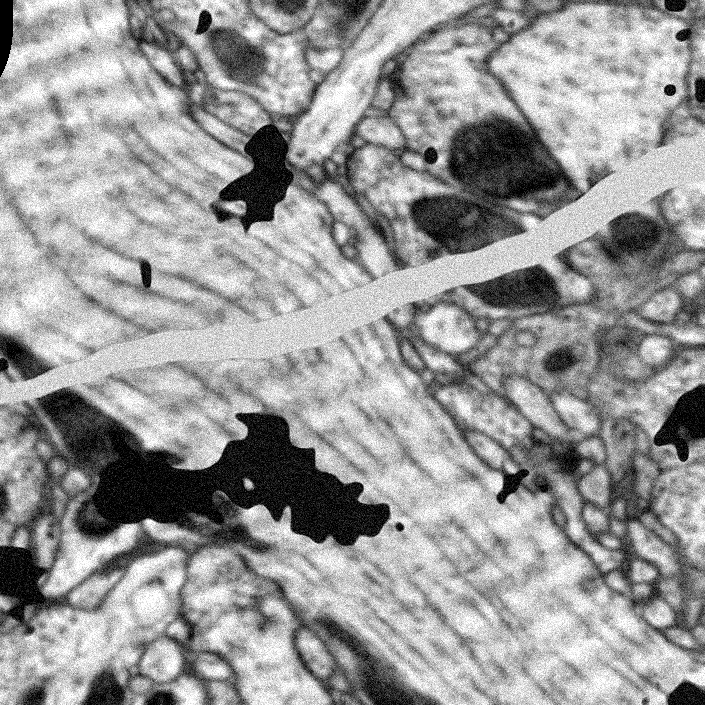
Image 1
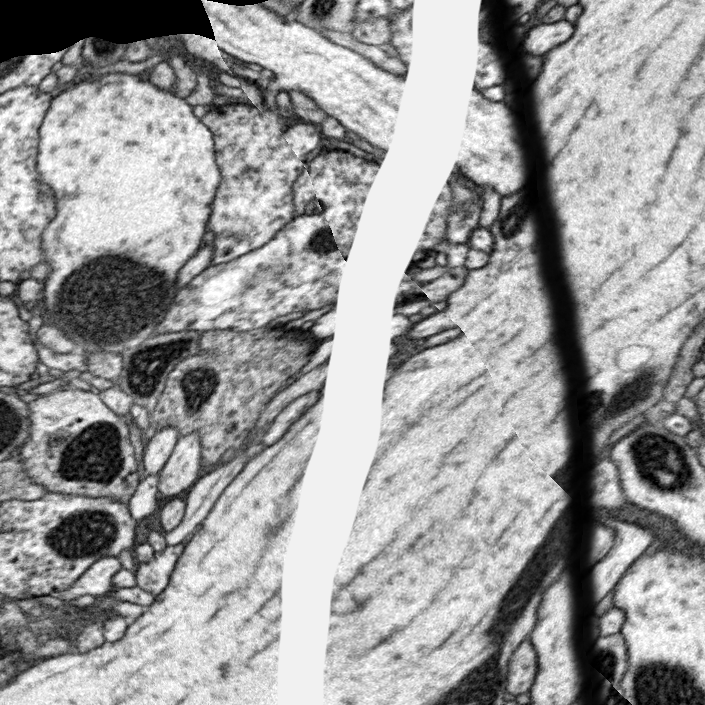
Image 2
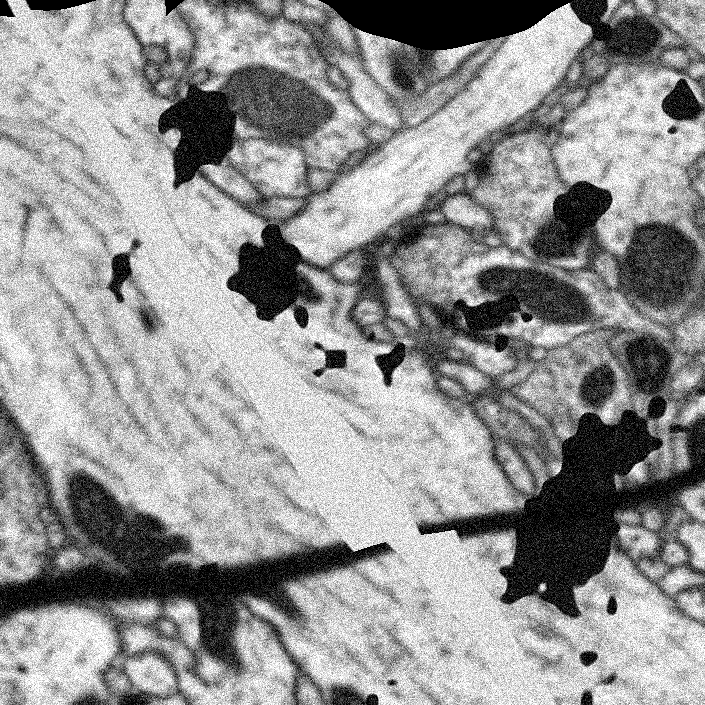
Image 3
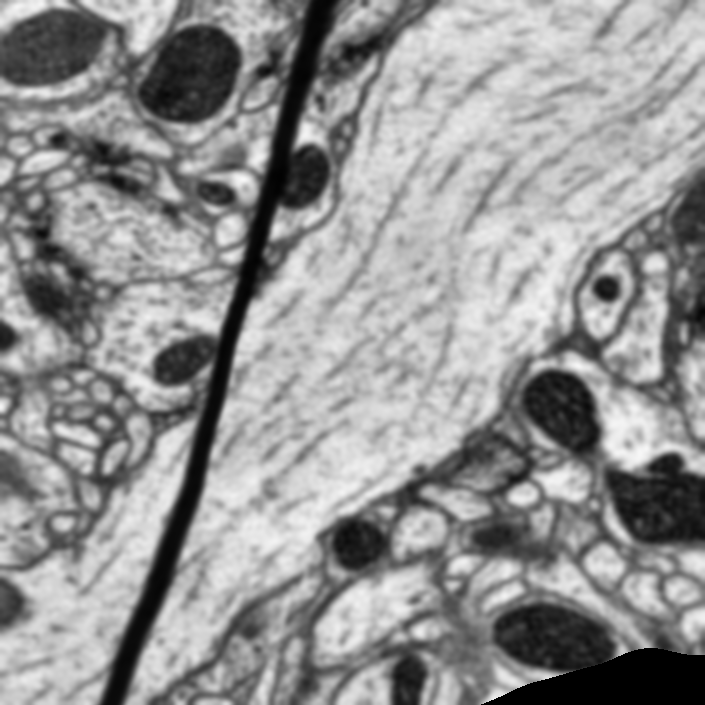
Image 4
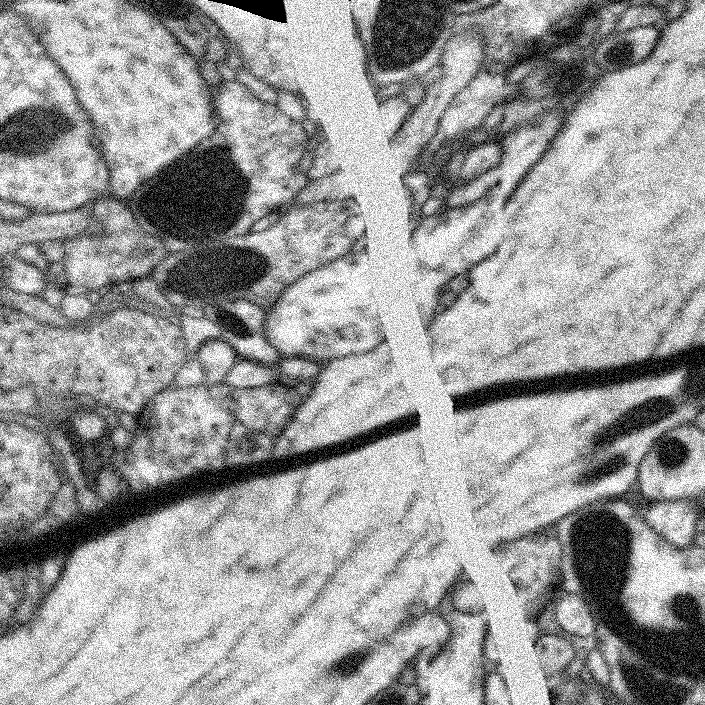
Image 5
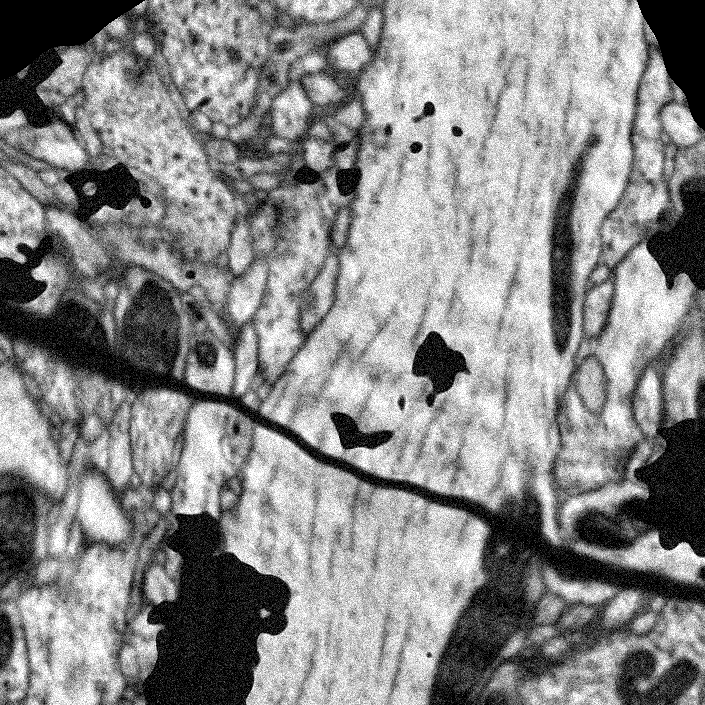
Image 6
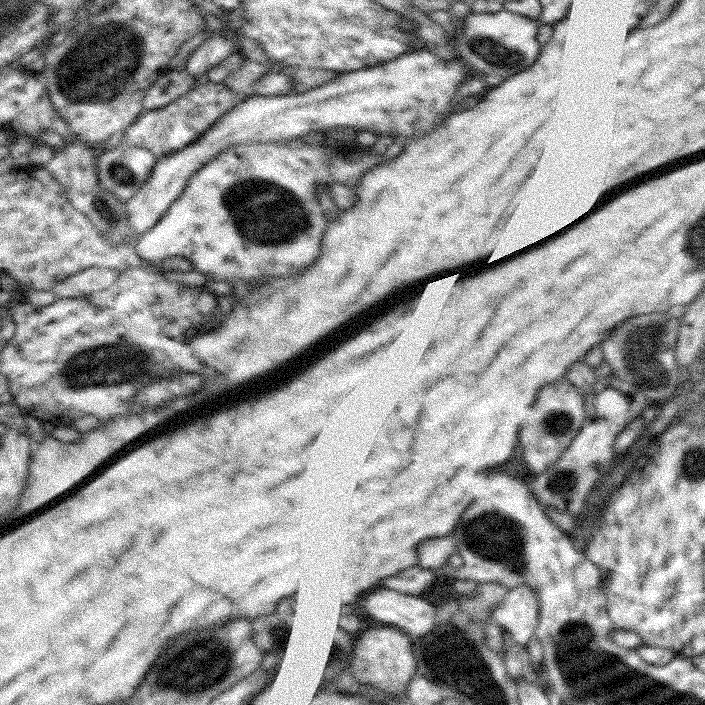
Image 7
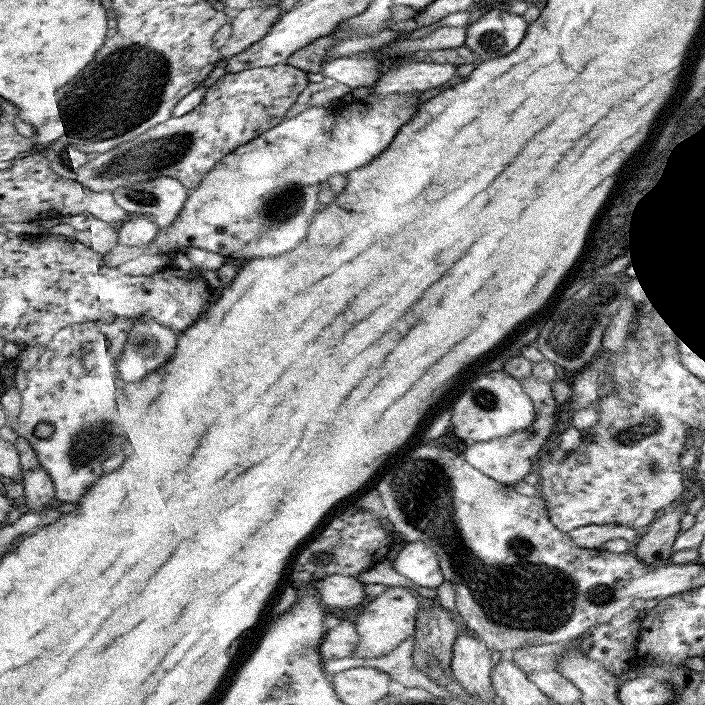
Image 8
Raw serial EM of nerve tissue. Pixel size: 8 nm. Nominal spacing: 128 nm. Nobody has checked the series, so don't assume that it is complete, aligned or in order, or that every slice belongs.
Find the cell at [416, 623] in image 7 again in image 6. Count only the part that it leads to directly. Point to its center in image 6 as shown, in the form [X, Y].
[649, 408]

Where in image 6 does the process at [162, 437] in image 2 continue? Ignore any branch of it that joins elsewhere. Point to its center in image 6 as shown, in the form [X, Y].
[240, 259]

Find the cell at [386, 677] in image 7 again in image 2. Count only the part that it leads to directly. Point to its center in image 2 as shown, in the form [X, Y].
[522, 670]

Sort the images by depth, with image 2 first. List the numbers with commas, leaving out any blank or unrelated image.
2, 3, 1, 6, 5, 8, 4, 7

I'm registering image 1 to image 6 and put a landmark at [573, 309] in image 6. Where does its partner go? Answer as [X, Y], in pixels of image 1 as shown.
[327, 643]

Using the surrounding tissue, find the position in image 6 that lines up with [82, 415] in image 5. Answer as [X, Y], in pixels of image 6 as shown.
[211, 153]

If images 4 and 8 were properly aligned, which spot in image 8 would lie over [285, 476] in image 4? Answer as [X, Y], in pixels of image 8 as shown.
[215, 557]

